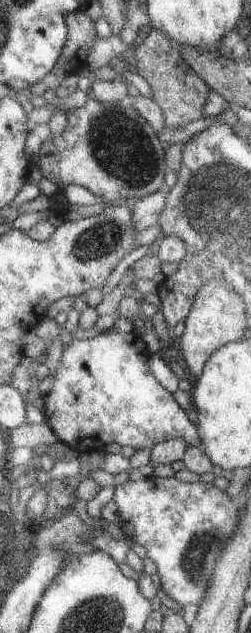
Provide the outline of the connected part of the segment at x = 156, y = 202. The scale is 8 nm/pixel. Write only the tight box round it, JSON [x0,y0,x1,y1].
[131,169,176,232]

